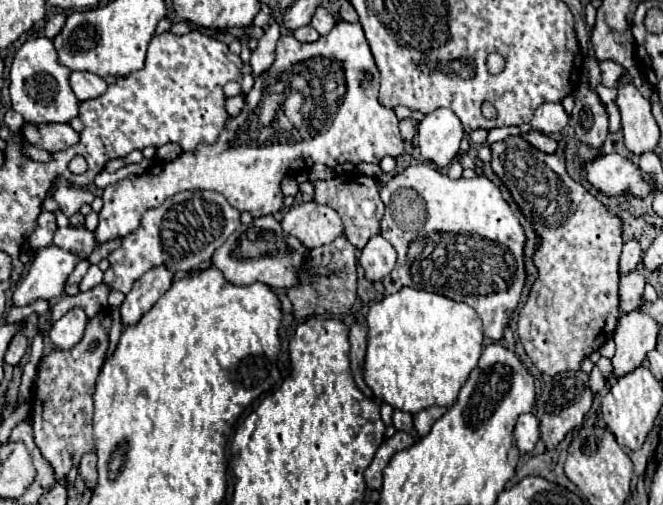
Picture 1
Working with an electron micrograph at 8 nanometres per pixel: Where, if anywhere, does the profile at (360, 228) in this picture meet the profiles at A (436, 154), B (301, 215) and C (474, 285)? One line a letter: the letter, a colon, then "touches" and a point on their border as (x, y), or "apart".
A: apart
B: touches (333, 210)
C: touches (384, 206)

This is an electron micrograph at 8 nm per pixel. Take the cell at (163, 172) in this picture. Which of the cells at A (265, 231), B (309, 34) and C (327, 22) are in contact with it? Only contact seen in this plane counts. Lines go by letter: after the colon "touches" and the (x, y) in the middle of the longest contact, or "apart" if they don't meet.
A: touches (265, 214)
B: touches (303, 41)
C: touches (329, 31)

